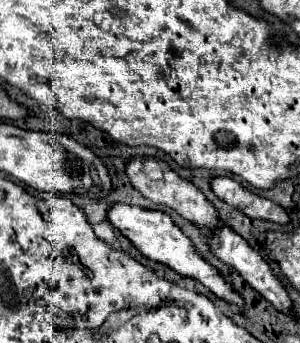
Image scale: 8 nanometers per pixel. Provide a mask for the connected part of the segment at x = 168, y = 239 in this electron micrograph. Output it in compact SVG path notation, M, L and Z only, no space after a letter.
M116 203L110 211L108 211L108 221L122 231L122 235L132 241L140 253L152 261L158 261L158 263L164 263L168 265L170 269L174 269L176 273L184 275L184 277L192 277L196 281L200 281L206 289L210 289L216 297L228 301L228 303L234 303L238 307L238 311L244 311L244 299L242 295L230 285L224 281L224 277L218 273L216 267L212 267L210 263L206 263L196 247L192 245L192 241L174 225L174 221L164 213L164 211L152 211L152 209L142 209L142 207L136 207L136 205L122 205L122 203Z

